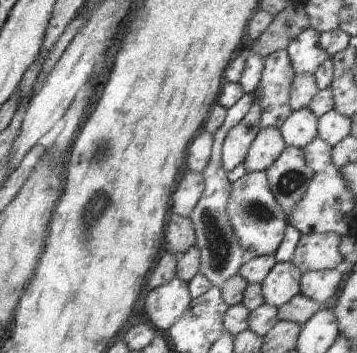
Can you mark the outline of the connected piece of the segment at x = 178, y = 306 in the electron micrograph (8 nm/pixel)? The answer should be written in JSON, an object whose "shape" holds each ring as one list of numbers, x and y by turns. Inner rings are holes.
{"shape":[[174,277,147,294,145,310,153,327,166,331,189,310,191,300,188,283]]}

